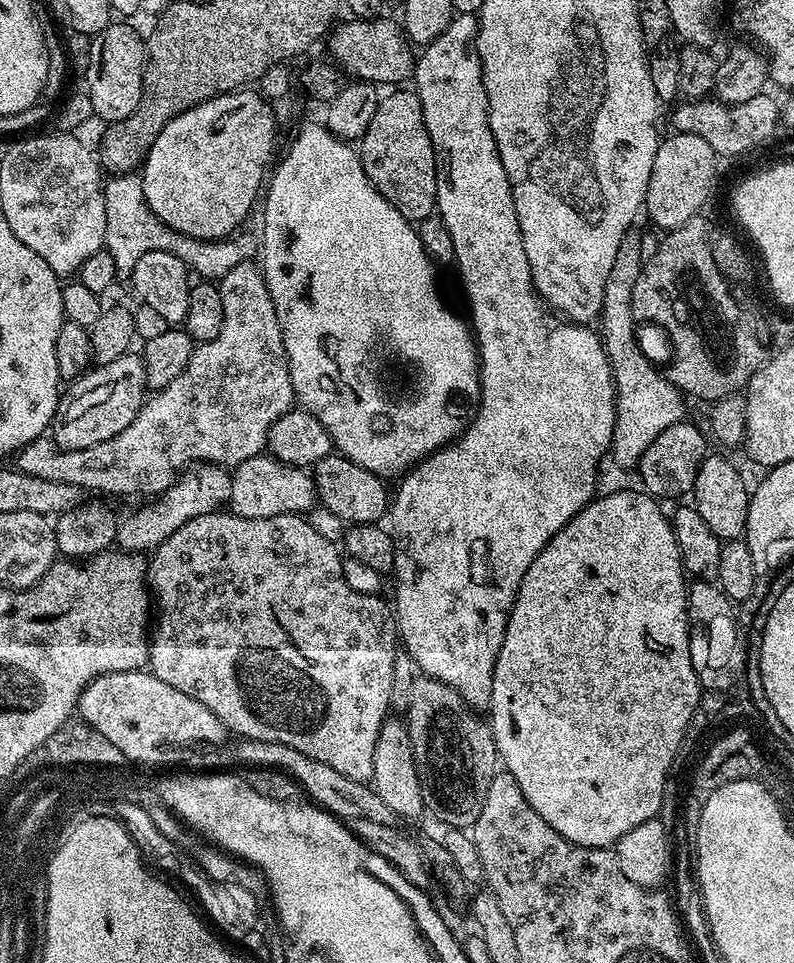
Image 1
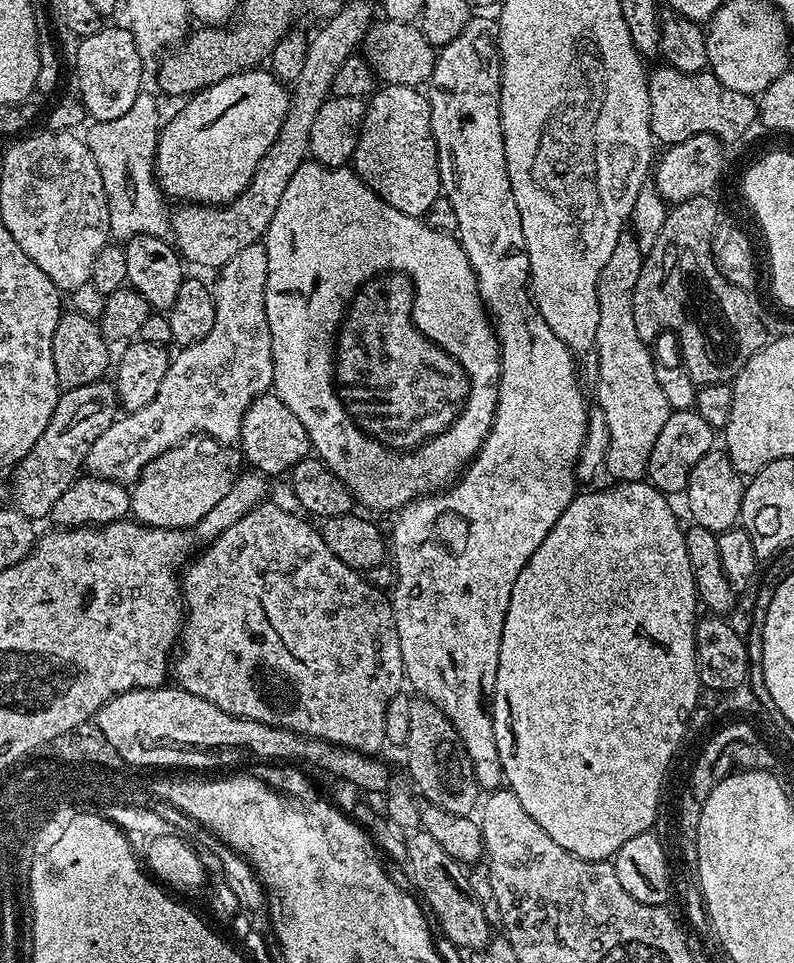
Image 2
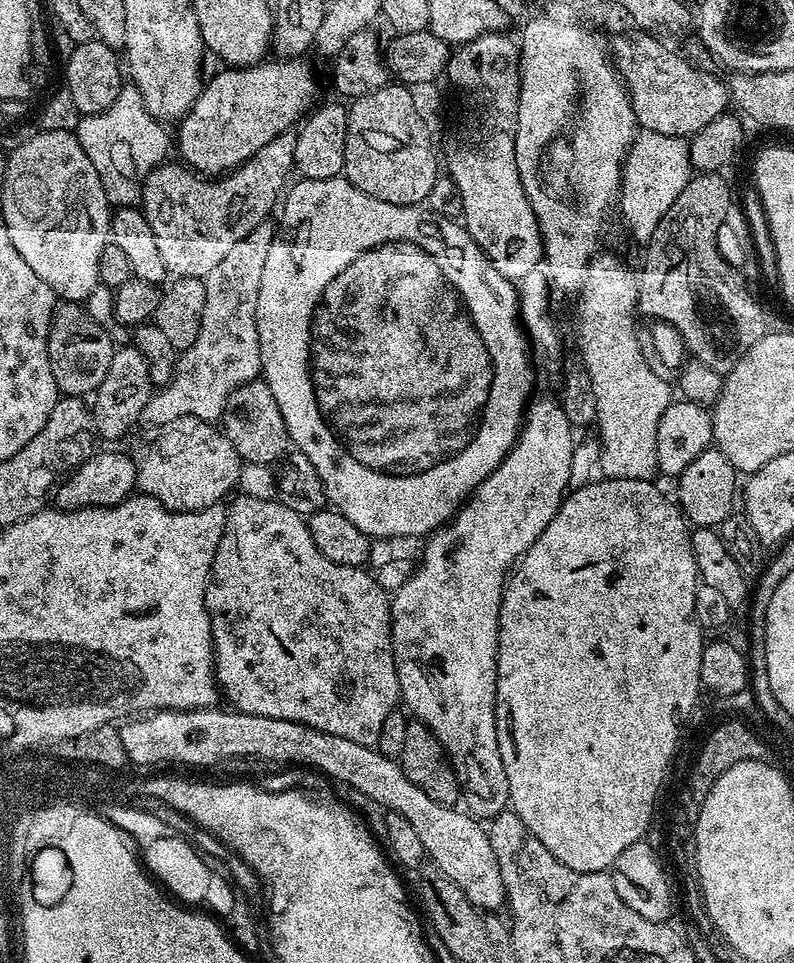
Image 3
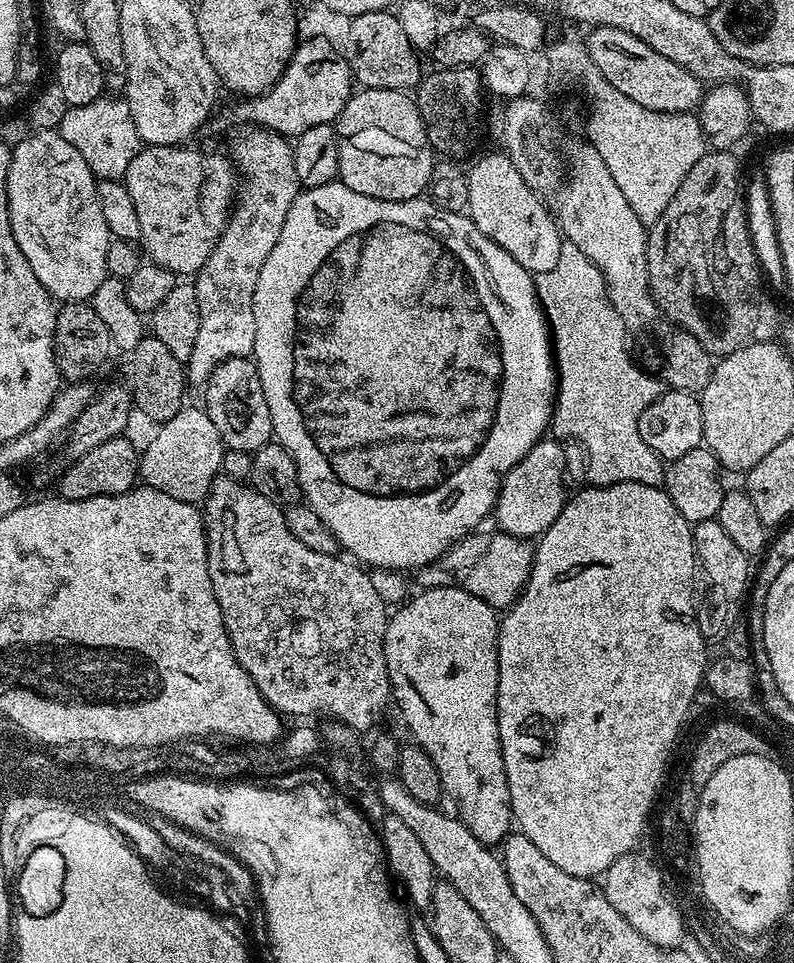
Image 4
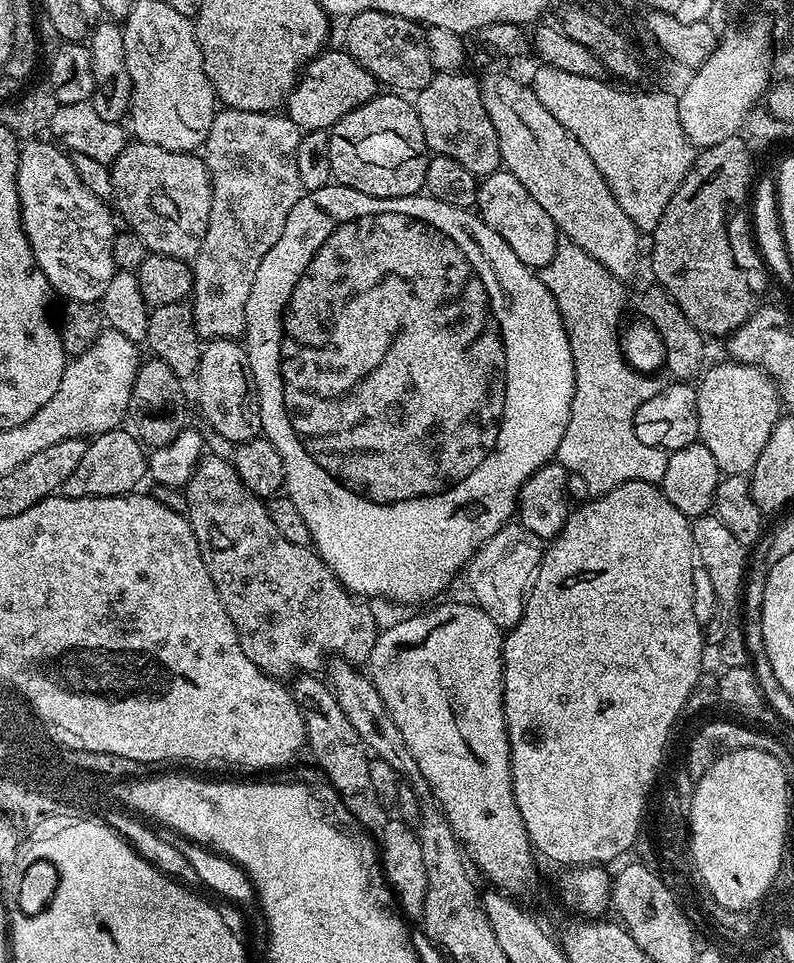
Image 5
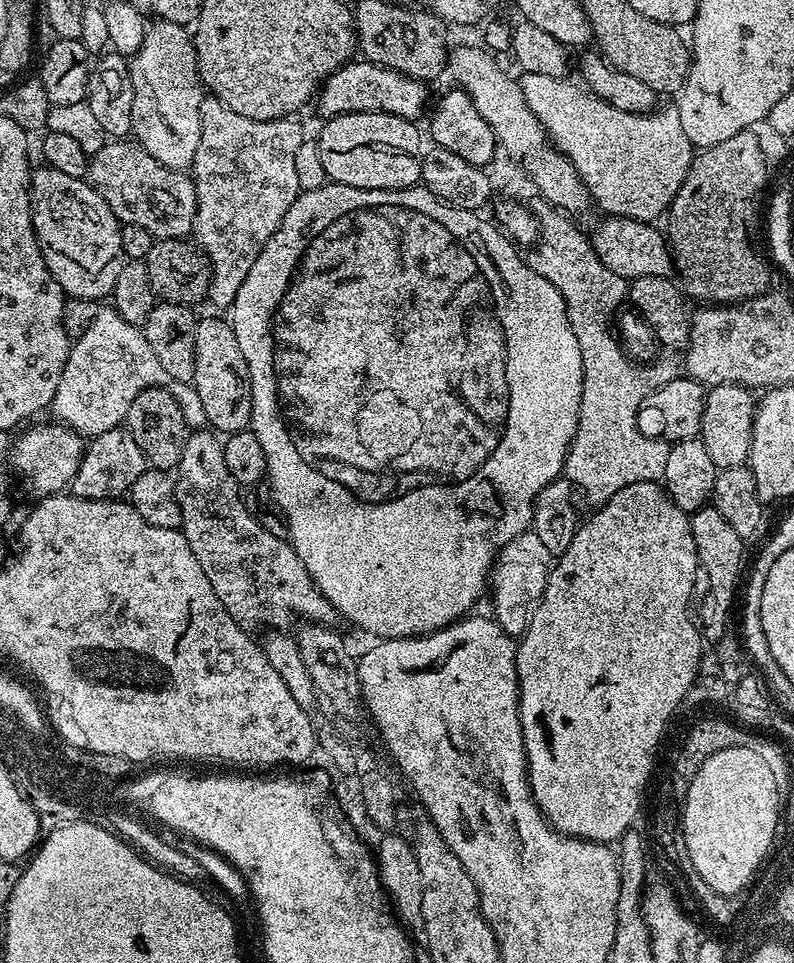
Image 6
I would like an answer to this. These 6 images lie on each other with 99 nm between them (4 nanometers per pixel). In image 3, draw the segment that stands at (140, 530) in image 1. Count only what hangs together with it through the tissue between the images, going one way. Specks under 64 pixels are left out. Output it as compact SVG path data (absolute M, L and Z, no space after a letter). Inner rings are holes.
M183 416L163 425L160 434L139 461L136 472L137 489L143 494L154 497L160 504L164 504L172 512L193 512L208 508L219 503L224 496L237 485L239 470L243 466L233 443L226 438L224 432L211 421L193 416Z

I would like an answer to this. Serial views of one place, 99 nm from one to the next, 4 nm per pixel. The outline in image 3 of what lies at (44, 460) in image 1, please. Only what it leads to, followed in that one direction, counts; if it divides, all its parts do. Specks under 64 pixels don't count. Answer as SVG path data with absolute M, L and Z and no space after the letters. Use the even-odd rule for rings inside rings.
M265 222L259 224L254 230L250 230L250 234L246 234L246 238L242 238L242 242L237 242L233 248L226 254L226 258L222 258L222 262L218 262L218 266L214 266L214 270L210 270L210 274L203 277L206 286L206 302L202 310L202 326L198 330L198 338L194 338L194 346L190 346L184 352L179 353L176 361L176 369L172 371L172 380L166 386L159 390L153 391L152 397L149 398L147 406L144 408L143 419L149 420L155 426L163 426L175 419L183 416L193 416L194 418L216 422L223 417L224 407L230 398L230 394L234 390L238 390L238 386L242 386L246 382L257 379L261 375L260 371L260 347L258 346L258 326L256 325L256 307L258 306L258 286L262 286L262 269L266 266L266 254L270 254L270 246L272 245L272 237L274 228L271 223Z

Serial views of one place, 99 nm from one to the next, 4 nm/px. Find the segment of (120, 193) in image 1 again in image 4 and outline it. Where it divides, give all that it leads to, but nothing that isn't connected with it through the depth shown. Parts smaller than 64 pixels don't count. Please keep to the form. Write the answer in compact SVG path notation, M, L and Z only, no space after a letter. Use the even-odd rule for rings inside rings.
M101 98L82 106L69 106L58 127L59 134L86 158L93 176L100 180L118 180L126 174L126 166L140 153L142 141L134 126L127 99Z

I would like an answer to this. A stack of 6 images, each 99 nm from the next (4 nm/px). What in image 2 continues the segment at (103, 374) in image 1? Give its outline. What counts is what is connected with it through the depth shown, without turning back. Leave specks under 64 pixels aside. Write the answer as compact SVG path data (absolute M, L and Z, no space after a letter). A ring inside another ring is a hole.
M107 379L61 391L58 406L54 406L54 414L50 414L46 430L42 430L42 438L38 438L30 454L26 454L26 458L22 458L11 469L11 507L33 522L39 522L43 516L45 519L51 513L54 502L58 502L62 493L81 475L86 454L90 446L94 446L98 434L102 434L102 430L106 430L106 426L110 426L117 416L116 385Z

